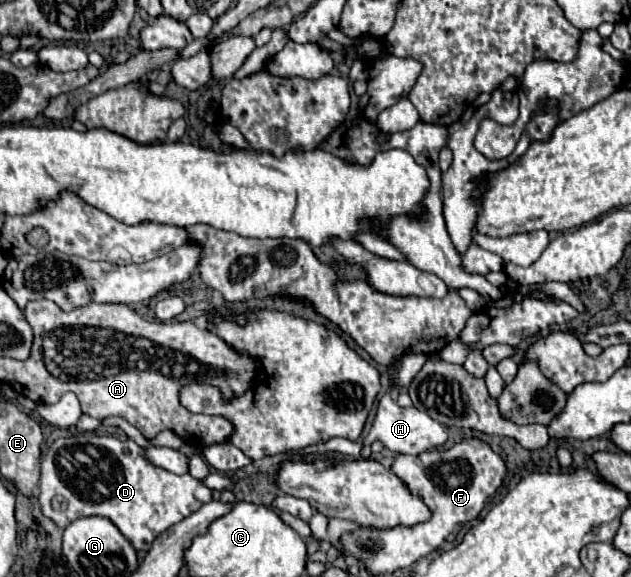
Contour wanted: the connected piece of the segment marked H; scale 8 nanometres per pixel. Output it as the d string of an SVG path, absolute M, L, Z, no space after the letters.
M385 393L377 405L377 417L373 421L369 435L363 439L363 445L371 445L373 441L381 441L393 453L419 455L423 451L443 445L447 441L447 431L441 423L431 419L427 413L415 407L399 407L393 399L389 399L389 393Z

